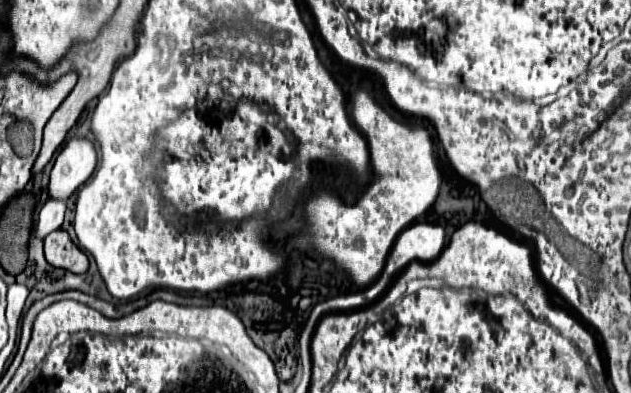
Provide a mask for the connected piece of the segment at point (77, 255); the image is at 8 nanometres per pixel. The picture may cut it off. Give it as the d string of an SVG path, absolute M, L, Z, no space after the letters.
M56 230L44 238L46 260L56 266L70 270L74 274L84 274L88 270L88 256L72 242L66 230Z

